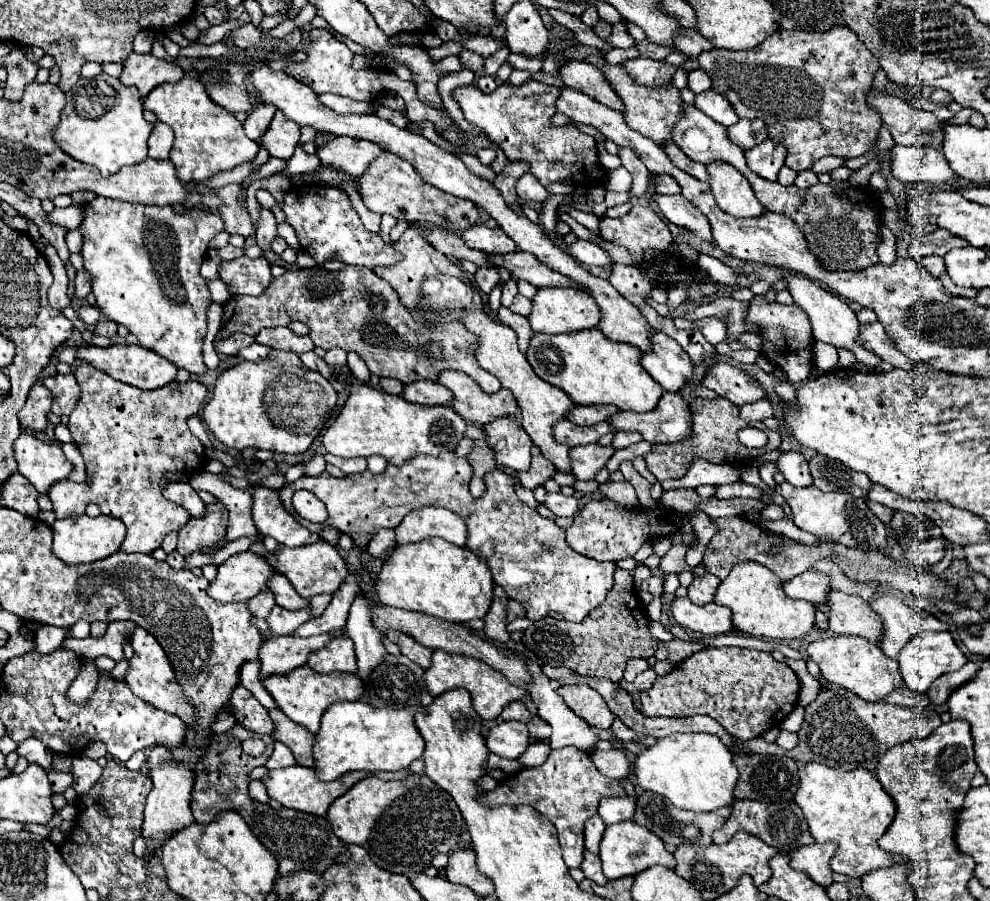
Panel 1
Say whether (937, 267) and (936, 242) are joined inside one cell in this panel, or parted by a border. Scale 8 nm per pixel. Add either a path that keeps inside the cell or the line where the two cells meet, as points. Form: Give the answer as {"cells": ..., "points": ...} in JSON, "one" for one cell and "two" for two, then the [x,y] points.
{"cells":"two","points":[[919,261],[921,261],[921,259],[924,259],[926,256],[929,255],[938,255],[943,257]]}

